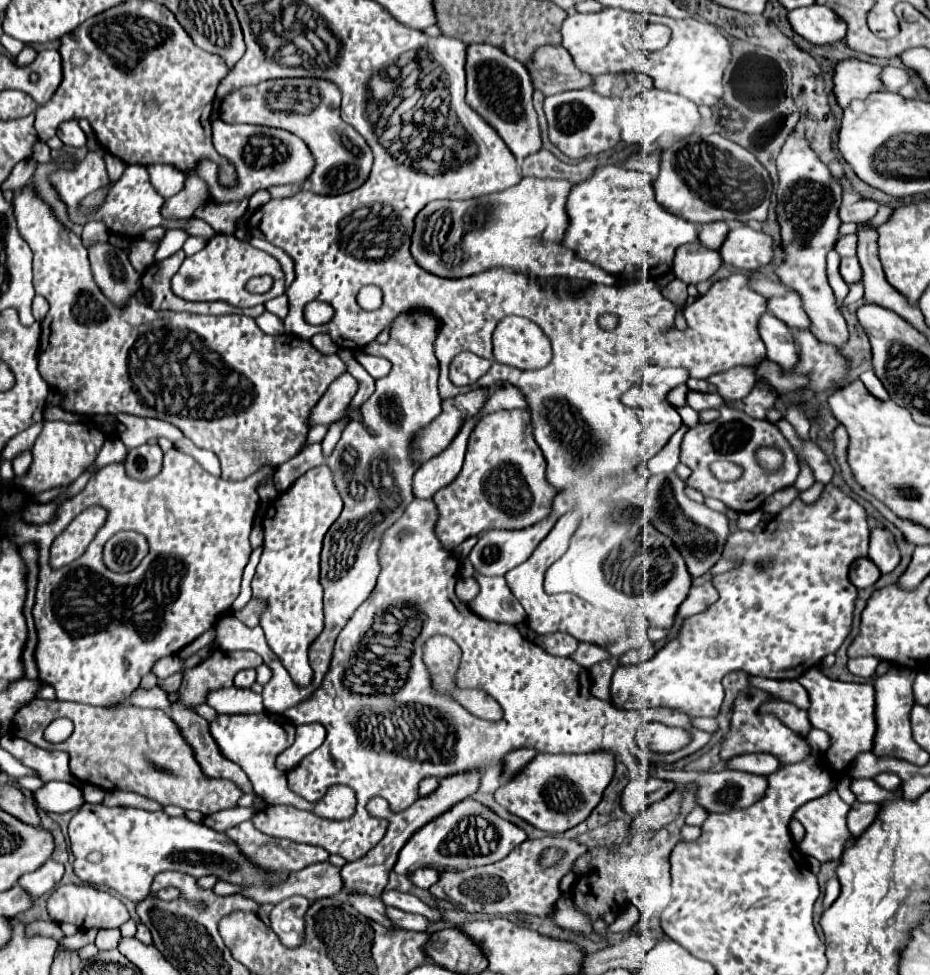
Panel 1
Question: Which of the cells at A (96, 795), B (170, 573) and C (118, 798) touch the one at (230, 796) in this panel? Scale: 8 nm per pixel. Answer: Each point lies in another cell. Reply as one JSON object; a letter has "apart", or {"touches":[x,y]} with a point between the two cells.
{"A":{"touches":[94,784]},"B":{"touches":[90,704]},"C":{"touches":[138,794]}}

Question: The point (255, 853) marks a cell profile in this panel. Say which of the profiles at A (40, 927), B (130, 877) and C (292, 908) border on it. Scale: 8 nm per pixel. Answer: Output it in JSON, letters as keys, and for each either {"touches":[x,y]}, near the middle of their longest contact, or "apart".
{"A":"apart","B":{"touches":[249,859]},"C":"apart"}

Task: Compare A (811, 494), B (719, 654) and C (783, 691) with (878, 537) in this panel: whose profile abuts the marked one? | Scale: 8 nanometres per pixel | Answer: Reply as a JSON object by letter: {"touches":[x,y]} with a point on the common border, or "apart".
{"A":"apart","B":{"touches":[868,543]},"C":"apart"}

